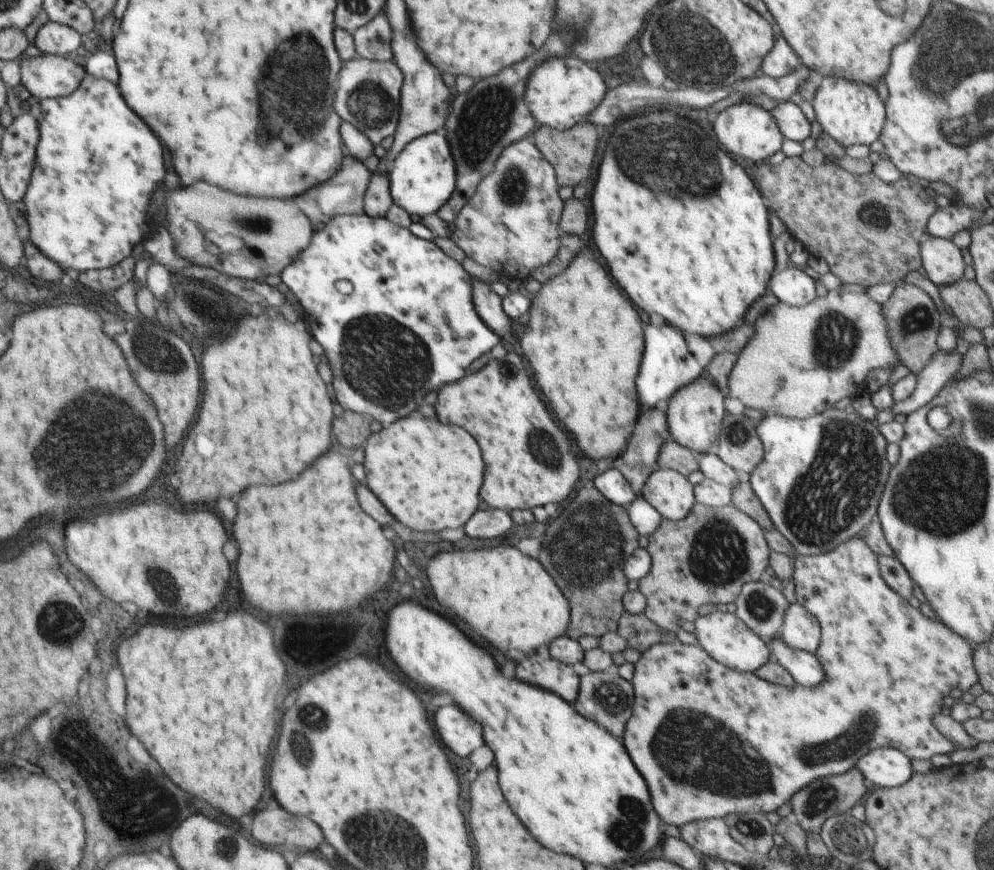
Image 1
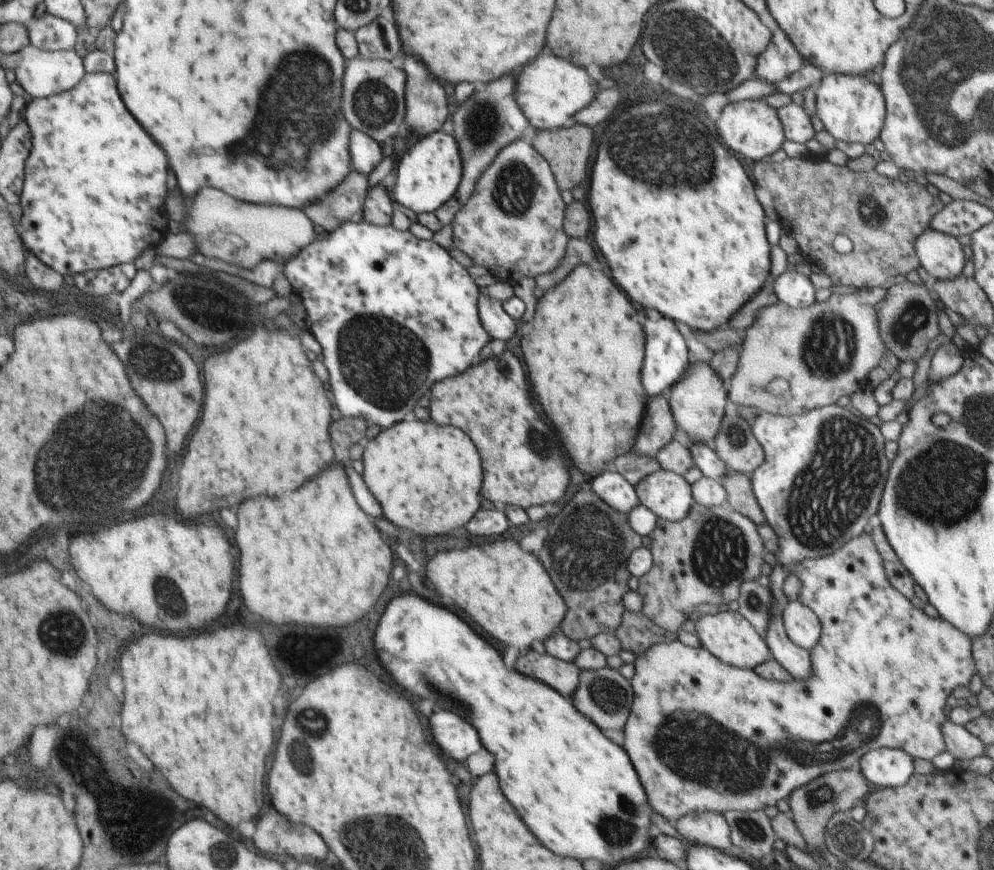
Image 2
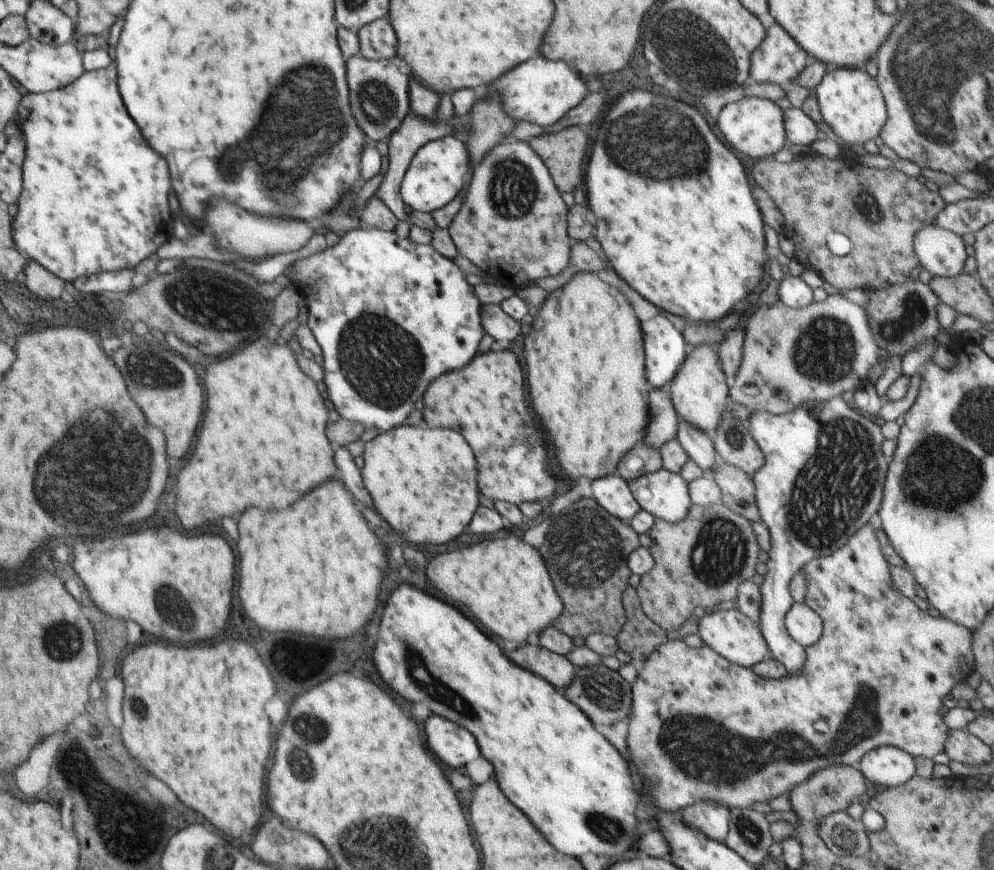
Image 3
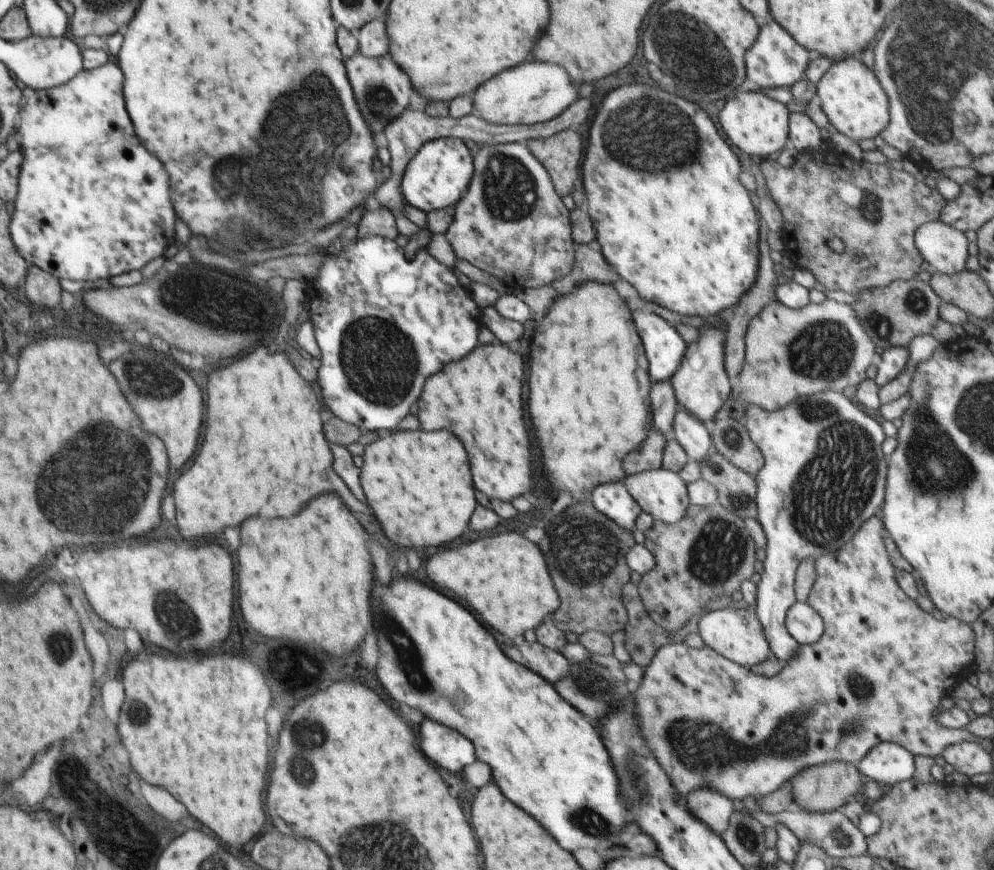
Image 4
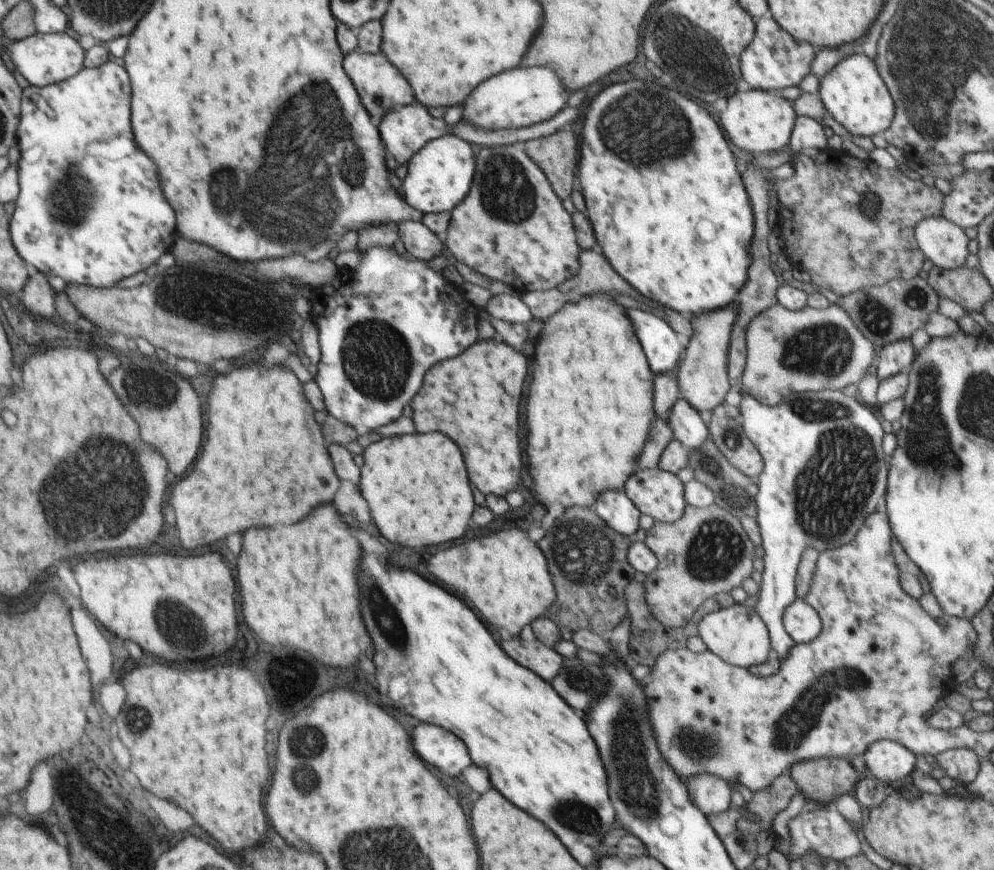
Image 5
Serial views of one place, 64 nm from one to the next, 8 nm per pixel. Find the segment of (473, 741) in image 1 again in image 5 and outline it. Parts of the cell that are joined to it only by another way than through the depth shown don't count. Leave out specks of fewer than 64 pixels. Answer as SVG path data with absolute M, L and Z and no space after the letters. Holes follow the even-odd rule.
M420 724L412 732L412 744L424 762L448 776L462 776L462 770L470 766L468 750L462 740L444 728Z

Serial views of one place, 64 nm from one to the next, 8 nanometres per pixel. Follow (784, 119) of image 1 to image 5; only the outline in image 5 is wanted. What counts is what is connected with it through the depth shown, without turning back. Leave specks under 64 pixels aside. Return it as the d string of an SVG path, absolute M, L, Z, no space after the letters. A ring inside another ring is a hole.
M797 116L789 140L794 155L814 156L817 152L826 150L828 139L824 135L823 127L820 122L813 118Z

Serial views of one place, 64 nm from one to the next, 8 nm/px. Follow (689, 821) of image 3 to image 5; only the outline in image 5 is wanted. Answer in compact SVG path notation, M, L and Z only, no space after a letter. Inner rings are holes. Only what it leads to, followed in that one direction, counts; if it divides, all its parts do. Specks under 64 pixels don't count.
M700 773L690 777L687 782L691 801L705 814L728 810L732 804L732 788L723 780L710 773Z

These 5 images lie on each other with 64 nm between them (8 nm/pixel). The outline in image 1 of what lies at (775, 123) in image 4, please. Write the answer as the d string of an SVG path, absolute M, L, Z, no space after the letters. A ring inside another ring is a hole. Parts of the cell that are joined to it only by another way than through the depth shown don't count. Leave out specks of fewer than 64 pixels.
M741 102L726 108L724 112L718 114L710 130L726 152L752 160L758 165L768 162L771 156L780 151L785 140L778 129L778 124L774 122L772 114L758 104L750 104L750 102Z

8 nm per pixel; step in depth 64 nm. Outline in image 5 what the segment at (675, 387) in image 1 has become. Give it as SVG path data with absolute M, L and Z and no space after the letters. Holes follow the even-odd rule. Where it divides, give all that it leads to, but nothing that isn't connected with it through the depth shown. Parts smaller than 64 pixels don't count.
M638 308L625 309L625 313L632 320L653 374L676 370L682 344L678 342L678 336L668 322L652 312Z

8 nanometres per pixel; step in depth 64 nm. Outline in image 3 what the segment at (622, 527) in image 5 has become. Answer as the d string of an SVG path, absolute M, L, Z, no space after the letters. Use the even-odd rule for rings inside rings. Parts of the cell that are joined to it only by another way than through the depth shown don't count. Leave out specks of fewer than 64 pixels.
M617 474L604 476L592 482L594 500L612 516L629 523L641 507L632 495L629 483Z

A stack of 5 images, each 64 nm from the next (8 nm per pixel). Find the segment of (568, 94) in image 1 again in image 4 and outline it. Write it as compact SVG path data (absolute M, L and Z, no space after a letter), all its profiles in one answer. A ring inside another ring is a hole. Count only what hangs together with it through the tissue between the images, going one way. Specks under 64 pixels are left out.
M526 62L514 70L496 74L490 82L484 82L471 96L472 114L493 125L531 125L548 122L564 112L577 99L576 86L560 66Z

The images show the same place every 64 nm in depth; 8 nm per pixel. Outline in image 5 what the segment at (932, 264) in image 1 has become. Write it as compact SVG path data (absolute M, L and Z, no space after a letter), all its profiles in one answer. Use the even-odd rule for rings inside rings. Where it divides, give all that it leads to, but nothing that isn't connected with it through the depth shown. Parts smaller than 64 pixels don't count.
M942 214L922 219L915 226L915 239L925 258L943 269L964 265L969 254L964 229Z

